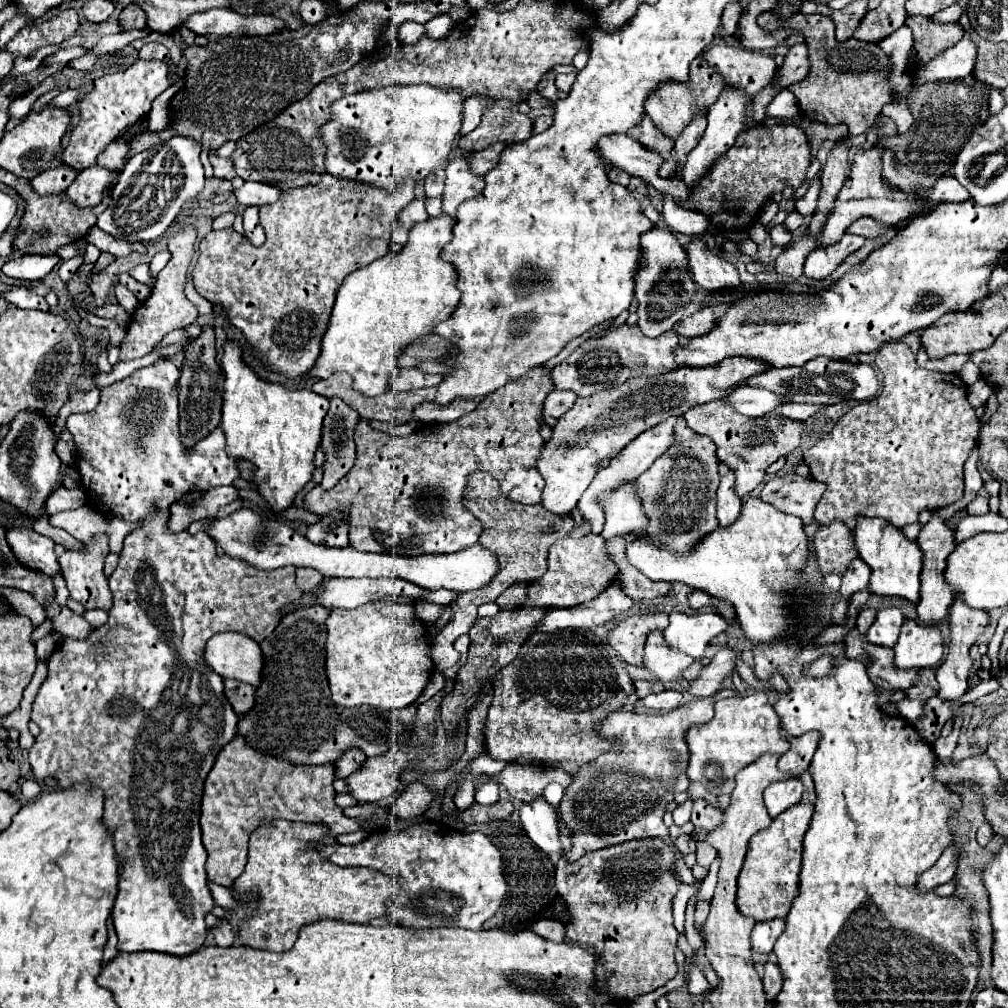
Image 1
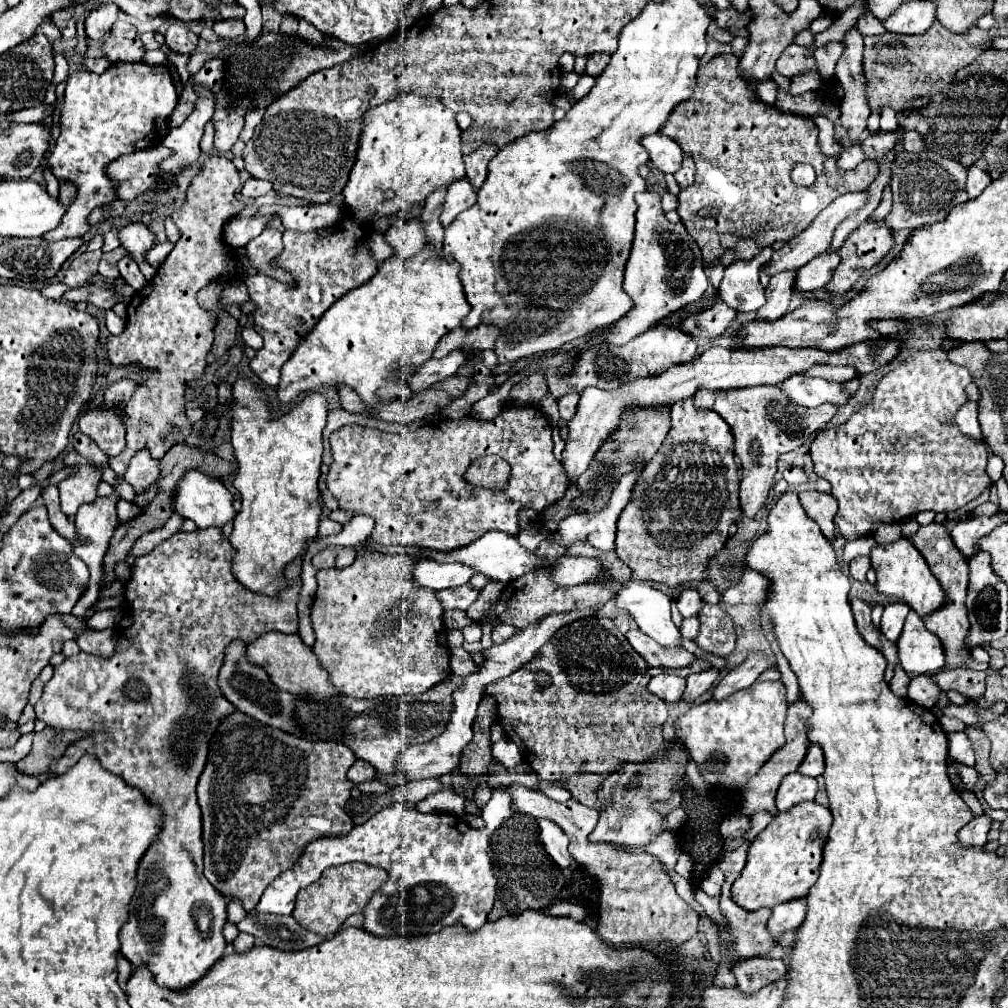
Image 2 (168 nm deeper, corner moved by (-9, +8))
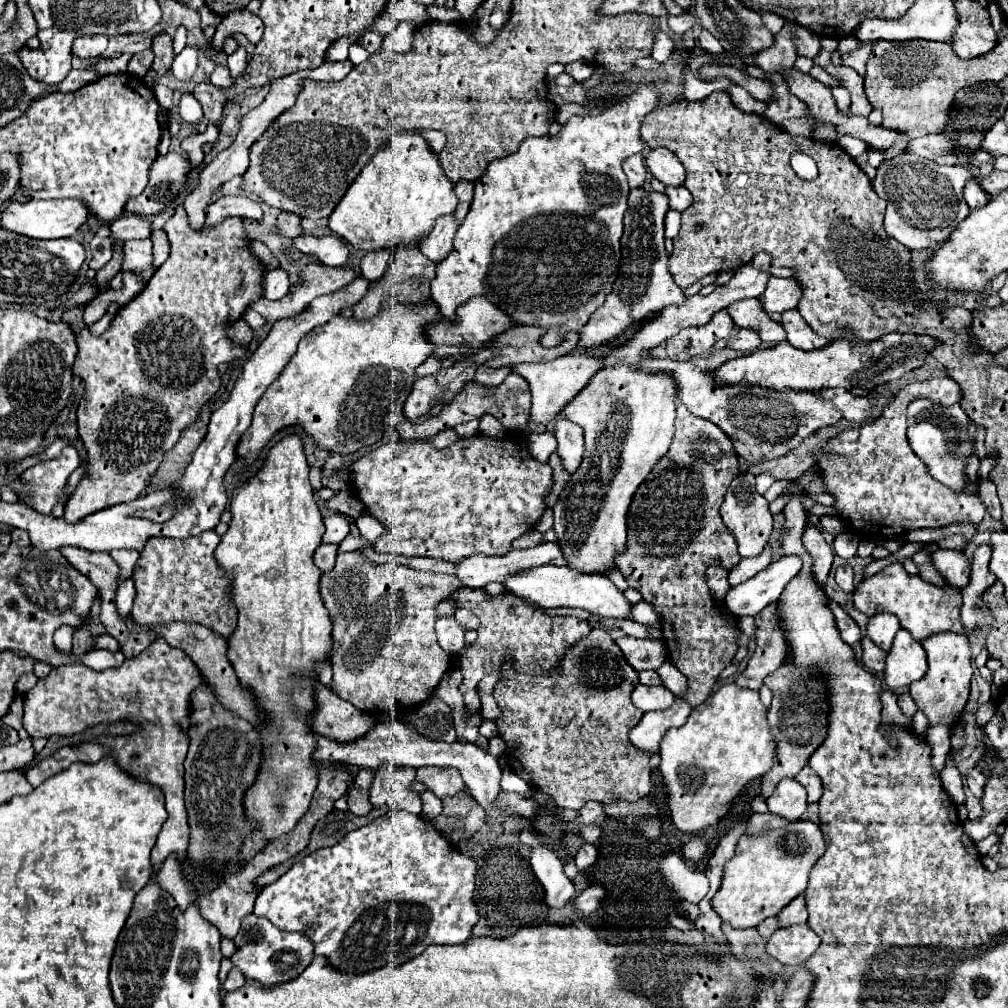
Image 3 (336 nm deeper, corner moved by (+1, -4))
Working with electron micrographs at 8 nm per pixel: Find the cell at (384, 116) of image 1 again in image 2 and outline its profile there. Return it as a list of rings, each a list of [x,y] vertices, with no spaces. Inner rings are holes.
[[[401,95],[371,109],[363,117],[359,155],[343,197],[355,219],[367,225],[379,217],[409,211],[413,205],[421,205],[433,191],[449,187],[459,179],[465,179],[465,165],[455,113],[439,103],[439,99]],[[387,189],[395,191],[395,199],[383,197]]]

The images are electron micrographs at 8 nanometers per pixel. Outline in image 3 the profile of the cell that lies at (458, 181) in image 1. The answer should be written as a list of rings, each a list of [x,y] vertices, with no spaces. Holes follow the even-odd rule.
[[[443,215],[441,219],[437,219],[437,223],[429,231],[429,235],[425,239],[421,239],[421,243],[419,243],[421,253],[425,257],[429,257],[433,263],[445,259],[445,255],[453,247],[453,237],[455,237],[457,227],[459,227],[459,223],[457,223],[455,215]]]

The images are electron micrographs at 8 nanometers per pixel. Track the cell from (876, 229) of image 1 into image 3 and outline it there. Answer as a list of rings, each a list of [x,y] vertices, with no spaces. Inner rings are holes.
[[[901,153],[887,159],[877,169],[873,189],[887,201],[885,231],[907,249],[933,249],[939,241],[945,241],[949,233],[965,219],[969,207],[963,199],[963,187],[971,177],[969,167],[951,165],[941,167],[925,157]]]

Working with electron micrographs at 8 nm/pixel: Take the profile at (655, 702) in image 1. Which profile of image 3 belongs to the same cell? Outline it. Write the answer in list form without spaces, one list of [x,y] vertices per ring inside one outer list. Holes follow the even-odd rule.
[[[637,685],[633,689],[633,705],[641,711],[657,711],[657,709],[669,709],[675,701],[675,695],[665,687],[647,687]]]

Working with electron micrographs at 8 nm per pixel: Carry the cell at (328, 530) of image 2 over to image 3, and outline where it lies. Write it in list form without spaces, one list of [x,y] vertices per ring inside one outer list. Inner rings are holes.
[[[337,513],[327,515],[327,517],[323,519],[323,523],[325,523],[323,543],[339,545],[339,543],[347,537],[347,533],[349,533],[349,525],[347,525],[347,521],[345,521],[341,515],[337,515]]]

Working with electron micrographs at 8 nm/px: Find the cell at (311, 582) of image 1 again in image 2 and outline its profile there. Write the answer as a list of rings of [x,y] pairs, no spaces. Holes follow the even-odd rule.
[[[323,549],[313,557],[313,565],[315,565],[315,569],[329,569],[329,567],[335,567],[335,559],[337,559],[335,551]]]

